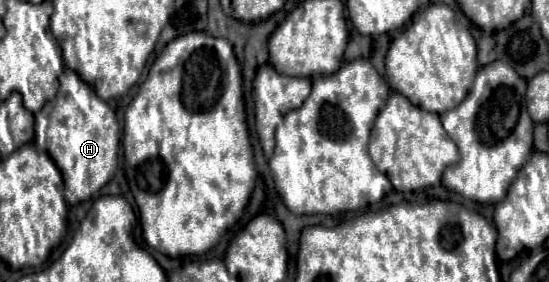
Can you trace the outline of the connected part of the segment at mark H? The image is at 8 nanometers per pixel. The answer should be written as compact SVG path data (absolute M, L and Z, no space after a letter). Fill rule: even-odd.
M65 69L59 77L59 91L53 101L47 101L35 114L35 147L39 151L49 151L51 159L61 171L65 181L65 201L69 205L77 205L93 197L115 173L117 153L119 153L120 127L113 109L95 95L95 91L71 69Z

